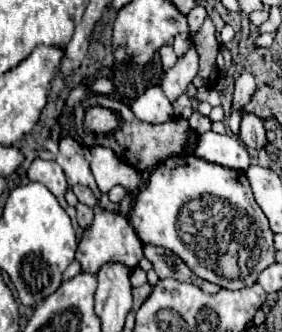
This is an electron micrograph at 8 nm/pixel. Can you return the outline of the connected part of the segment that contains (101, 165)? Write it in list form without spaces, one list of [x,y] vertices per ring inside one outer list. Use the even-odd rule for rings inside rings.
[[[94,146],[86,150],[86,158],[100,192],[110,192],[114,186],[138,188],[142,182],[140,172],[128,166],[124,160],[118,160],[118,156],[110,148]]]

